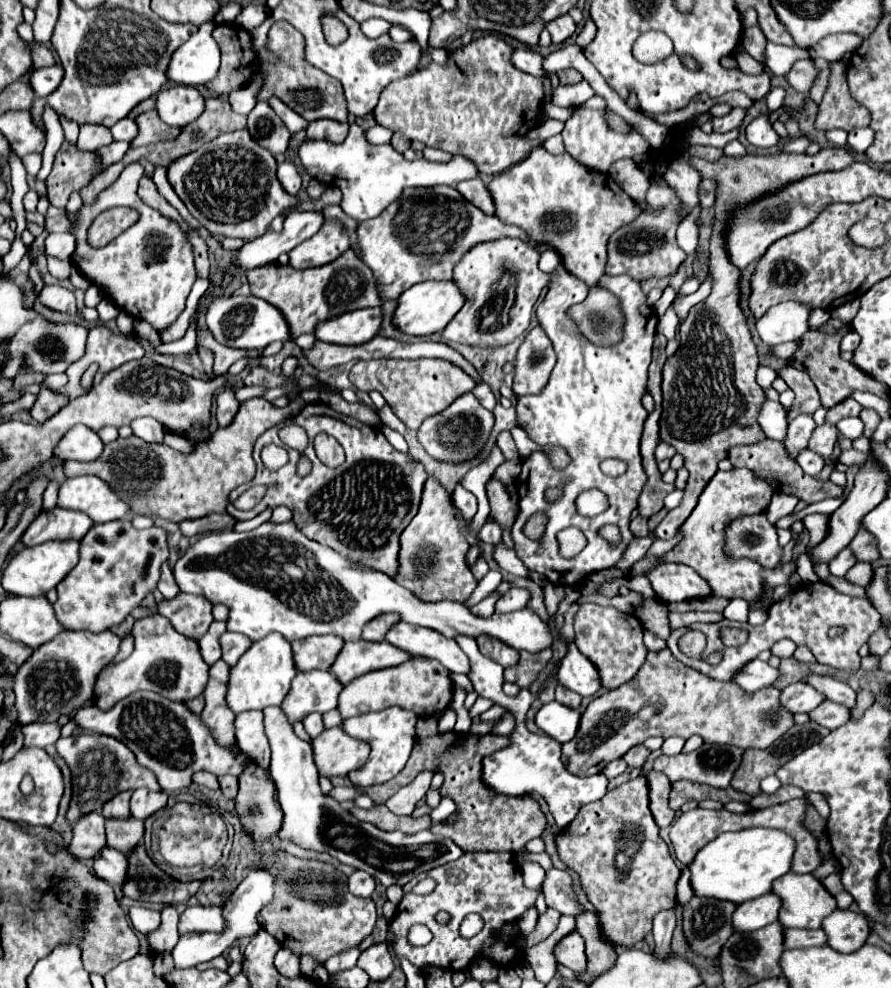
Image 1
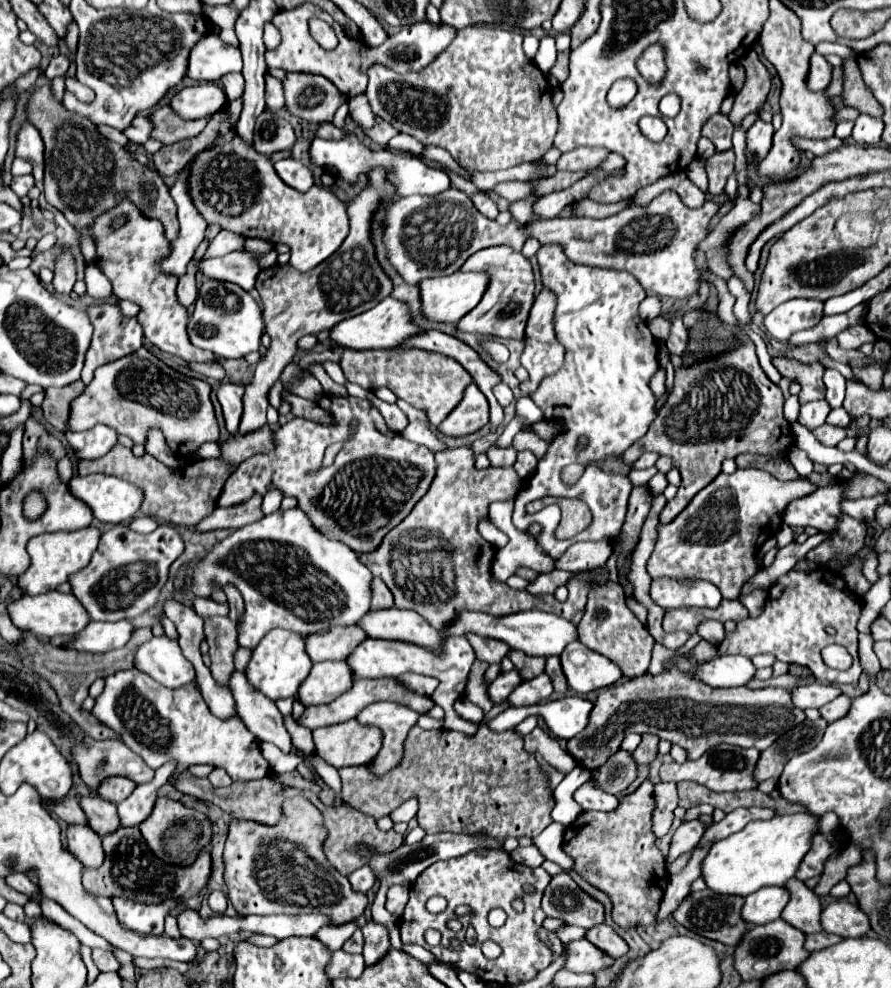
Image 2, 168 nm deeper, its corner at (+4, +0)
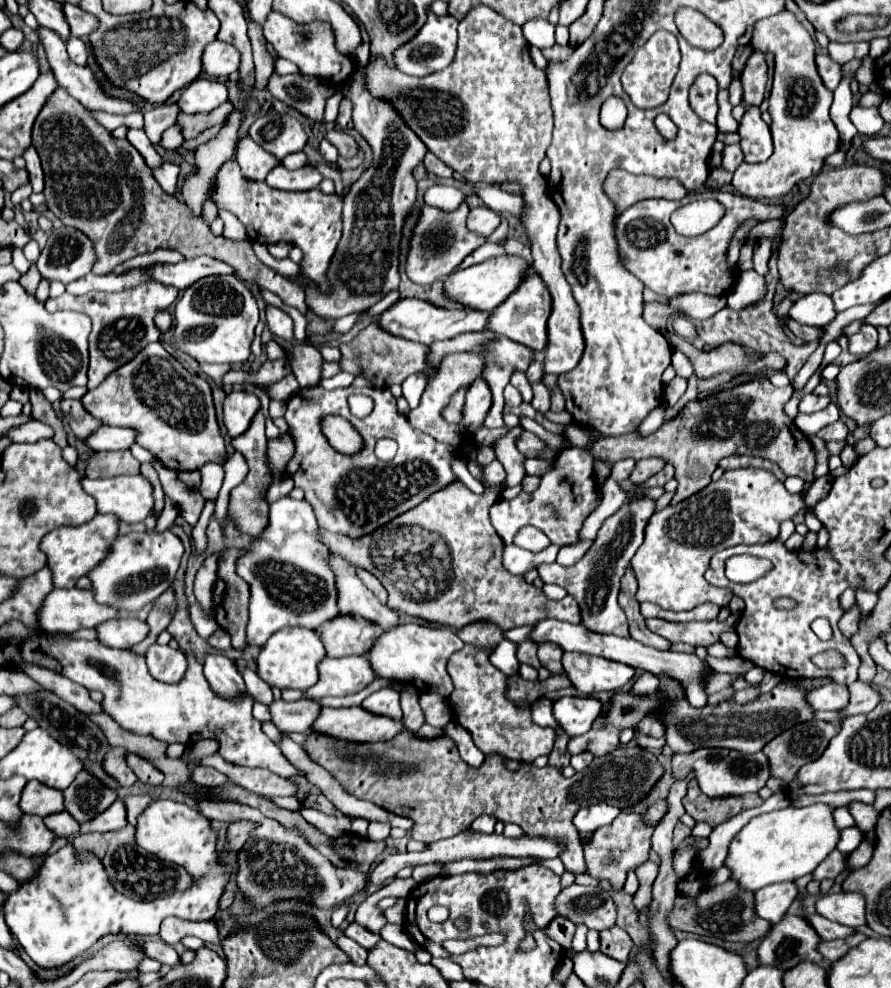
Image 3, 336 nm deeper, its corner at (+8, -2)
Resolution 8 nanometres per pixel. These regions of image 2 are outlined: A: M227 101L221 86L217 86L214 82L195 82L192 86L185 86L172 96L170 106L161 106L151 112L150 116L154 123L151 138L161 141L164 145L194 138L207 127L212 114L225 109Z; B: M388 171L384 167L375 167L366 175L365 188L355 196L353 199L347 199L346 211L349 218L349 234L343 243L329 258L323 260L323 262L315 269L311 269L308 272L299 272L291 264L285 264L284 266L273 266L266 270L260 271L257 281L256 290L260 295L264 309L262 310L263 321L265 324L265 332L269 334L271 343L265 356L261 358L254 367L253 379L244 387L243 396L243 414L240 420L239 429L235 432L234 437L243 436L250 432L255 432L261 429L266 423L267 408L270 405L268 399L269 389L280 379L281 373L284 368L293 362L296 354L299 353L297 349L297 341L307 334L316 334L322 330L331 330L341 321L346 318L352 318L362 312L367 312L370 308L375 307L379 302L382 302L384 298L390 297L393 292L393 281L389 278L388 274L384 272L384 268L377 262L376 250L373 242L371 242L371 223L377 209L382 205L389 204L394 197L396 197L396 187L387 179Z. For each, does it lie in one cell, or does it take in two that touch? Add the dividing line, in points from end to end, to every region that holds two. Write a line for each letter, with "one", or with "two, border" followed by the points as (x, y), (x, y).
A: two, border (170, 106), (185, 119), (196, 119), (207, 114), (211, 115)
B: one

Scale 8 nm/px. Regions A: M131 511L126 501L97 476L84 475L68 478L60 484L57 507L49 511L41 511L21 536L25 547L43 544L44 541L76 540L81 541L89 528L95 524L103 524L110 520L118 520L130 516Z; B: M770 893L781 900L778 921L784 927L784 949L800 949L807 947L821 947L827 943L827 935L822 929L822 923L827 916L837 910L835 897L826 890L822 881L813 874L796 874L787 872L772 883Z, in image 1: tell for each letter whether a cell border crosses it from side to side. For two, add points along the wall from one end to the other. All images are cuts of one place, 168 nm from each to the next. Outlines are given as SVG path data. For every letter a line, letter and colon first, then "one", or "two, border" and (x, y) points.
A: two, border (57, 507), (82, 511), (93, 523)
B: two, border (784, 929), (803, 928), (821, 929)

